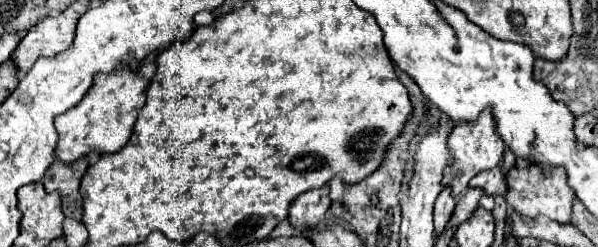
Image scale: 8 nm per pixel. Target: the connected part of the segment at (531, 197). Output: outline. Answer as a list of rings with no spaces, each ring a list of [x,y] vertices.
[[[531,164],[527,168],[511,168],[505,174],[505,178],[507,178],[505,202],[509,204],[509,208],[519,210],[519,214],[525,214],[529,218],[543,214],[543,216],[557,220],[557,222],[563,222],[563,224],[569,222],[575,192],[567,184],[567,172],[563,168],[543,170],[539,164]]]

